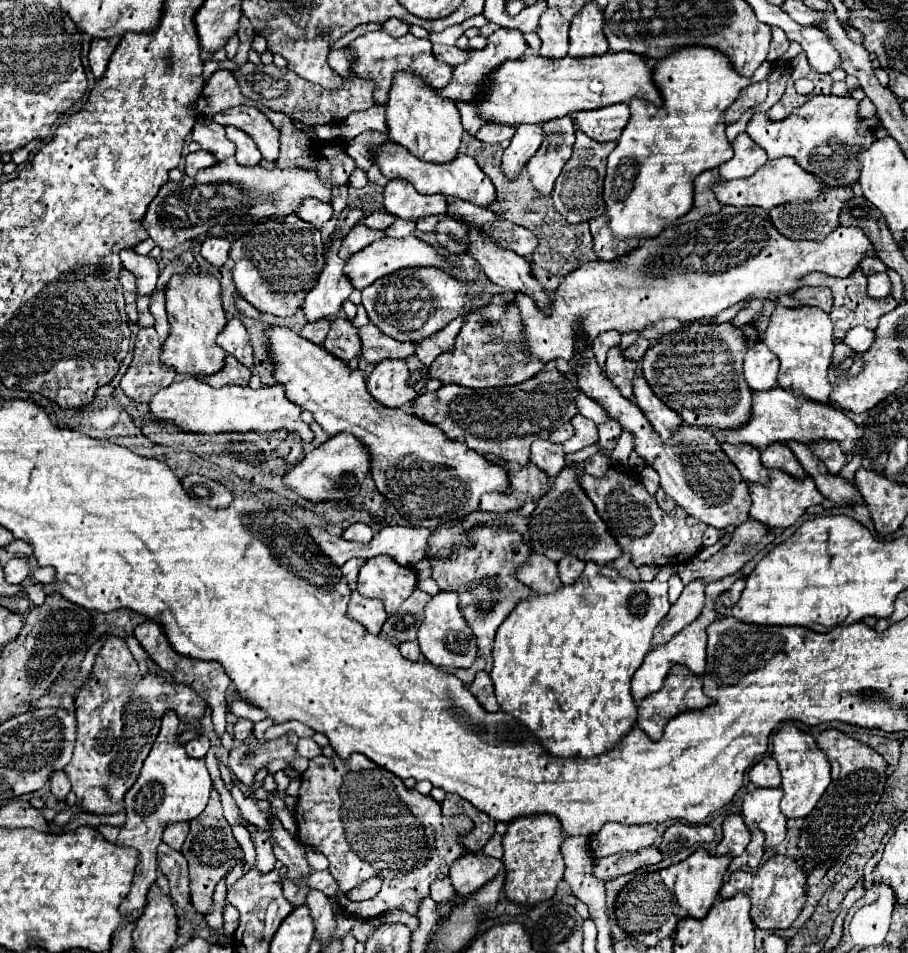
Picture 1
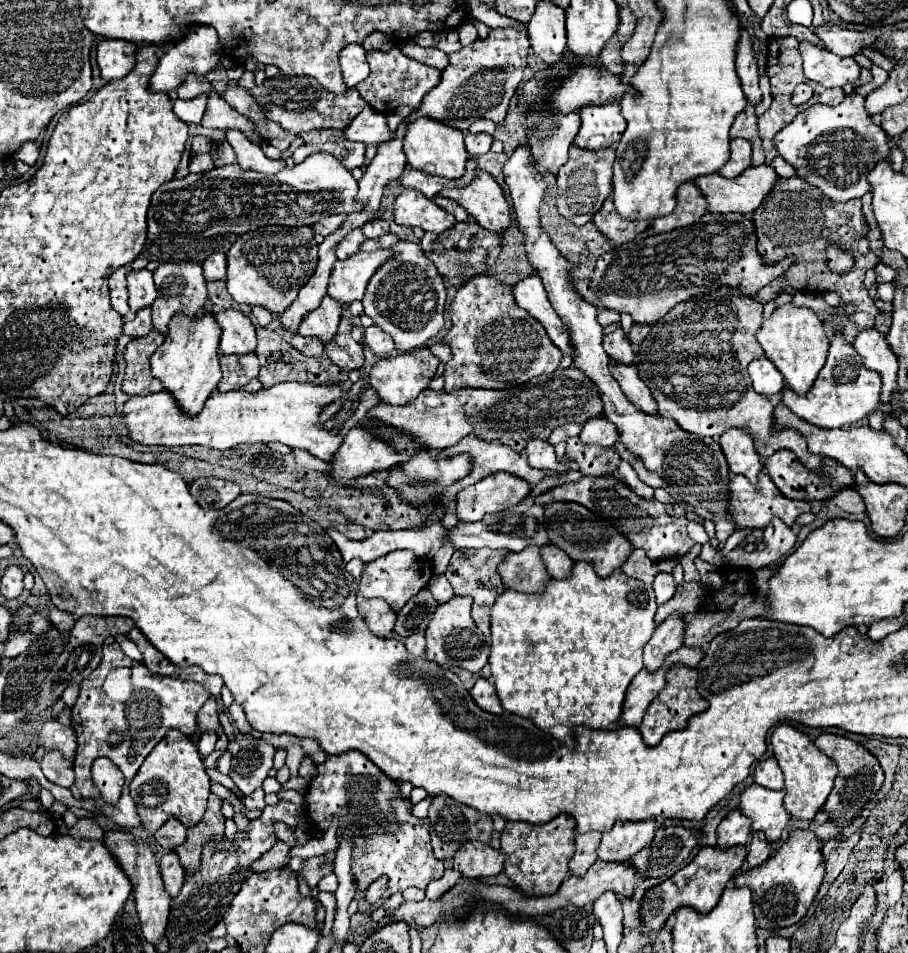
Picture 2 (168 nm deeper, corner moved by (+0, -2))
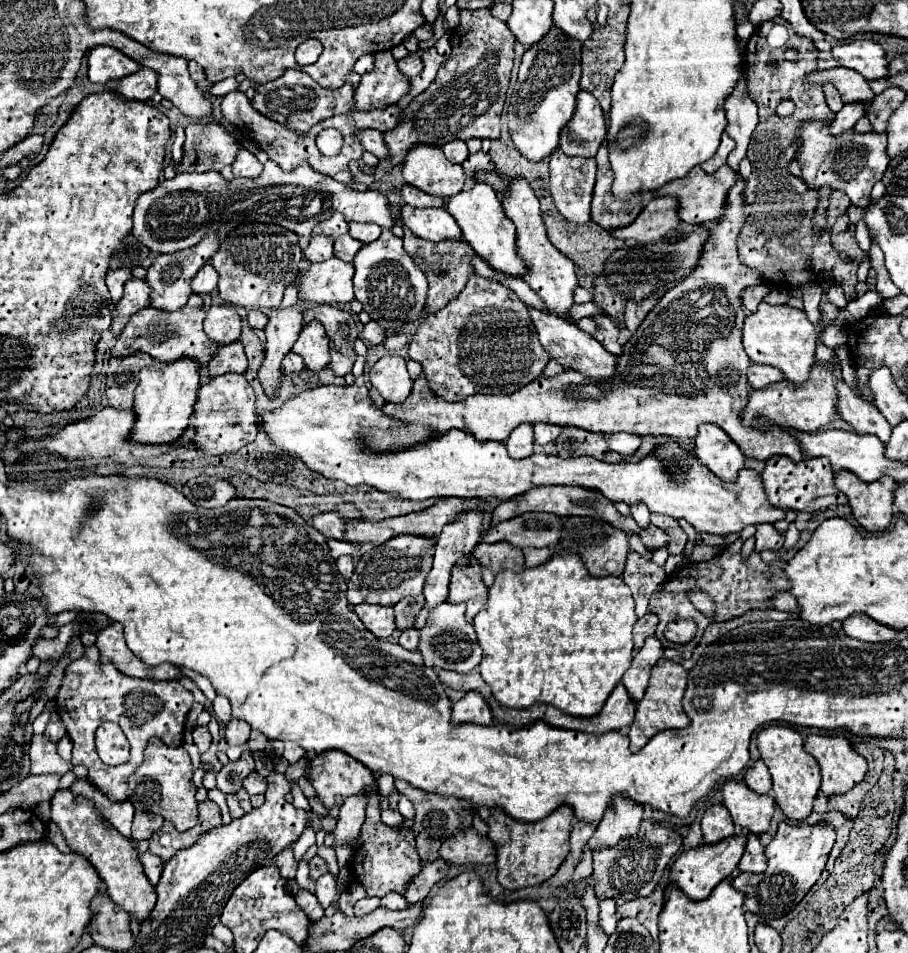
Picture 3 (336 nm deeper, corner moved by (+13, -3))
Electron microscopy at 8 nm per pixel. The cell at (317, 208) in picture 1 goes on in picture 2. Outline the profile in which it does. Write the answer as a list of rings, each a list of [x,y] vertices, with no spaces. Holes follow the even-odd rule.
[[[330,214],[330,216],[324,216],[320,222],[316,222],[316,224],[312,226],[312,230],[314,230],[316,234],[328,236],[328,234],[332,234],[342,222],[344,222],[344,214]]]

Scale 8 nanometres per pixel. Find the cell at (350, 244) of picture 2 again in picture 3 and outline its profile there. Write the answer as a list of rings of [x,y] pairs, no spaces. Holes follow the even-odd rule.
[[[317,235],[317,237],[311,237],[309,245],[303,249],[305,253],[305,259],[307,261],[325,261],[325,259],[331,259],[333,257],[333,239],[331,237],[325,237],[325,235]]]

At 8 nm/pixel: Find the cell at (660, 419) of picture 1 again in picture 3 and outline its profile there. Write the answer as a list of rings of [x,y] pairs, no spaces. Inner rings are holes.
[[[529,307],[529,309],[531,309],[531,319],[533,319],[533,323],[537,327],[537,333],[539,333],[541,345],[563,367],[573,369],[573,371],[581,371],[583,375],[589,375],[593,379],[601,379],[601,377],[613,375],[613,367],[617,367],[615,365],[615,357],[609,351],[605,351],[589,333],[581,331],[575,323],[571,323],[567,319],[561,319],[557,315],[549,315],[549,313],[541,313],[541,311],[533,309],[533,307]]]

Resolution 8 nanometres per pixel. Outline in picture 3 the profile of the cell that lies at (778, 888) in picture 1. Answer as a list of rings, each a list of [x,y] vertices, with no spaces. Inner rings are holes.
[[[779,823],[777,835],[765,847],[769,865],[765,873],[741,873],[733,879],[733,887],[745,893],[745,909],[767,919],[777,919],[795,909],[825,869],[829,851],[835,845],[835,827],[829,823],[789,825]]]

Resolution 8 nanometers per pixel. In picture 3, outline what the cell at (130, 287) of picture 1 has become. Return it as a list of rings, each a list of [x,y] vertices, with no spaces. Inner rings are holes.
[[[115,269],[107,273],[107,287],[111,293],[111,301],[117,303],[123,297],[123,285],[131,279],[131,269]]]

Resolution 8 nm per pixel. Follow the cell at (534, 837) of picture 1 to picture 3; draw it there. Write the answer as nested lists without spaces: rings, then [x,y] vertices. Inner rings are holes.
[[[571,805],[557,807],[551,815],[535,823],[515,821],[513,817],[505,815],[501,807],[491,809],[489,825],[489,839],[497,845],[497,881],[505,889],[525,889],[531,885],[539,885],[555,875],[559,865],[565,861],[569,853],[569,831],[573,823],[573,809]]]

